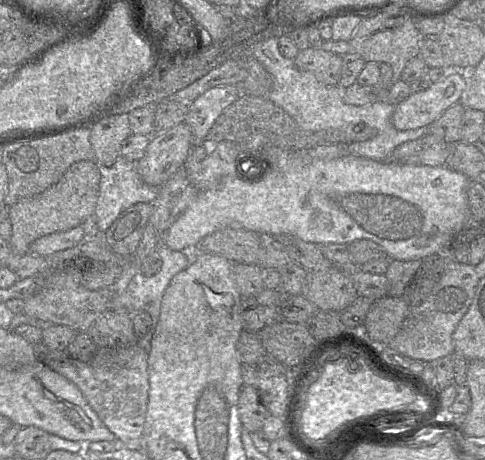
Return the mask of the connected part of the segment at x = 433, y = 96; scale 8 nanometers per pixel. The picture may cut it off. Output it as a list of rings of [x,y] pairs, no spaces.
[[[447,70],[446,74],[425,90],[412,93],[395,106],[391,116],[399,131],[429,127],[441,114],[460,103],[467,87],[467,74],[460,70]]]

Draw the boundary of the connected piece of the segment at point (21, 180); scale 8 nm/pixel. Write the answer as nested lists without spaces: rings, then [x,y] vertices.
[[[85,125],[2,147],[2,161],[8,175],[7,194],[3,203],[9,207],[23,198],[38,195],[58,182],[72,164],[83,160],[95,161],[90,131],[90,126]]]

